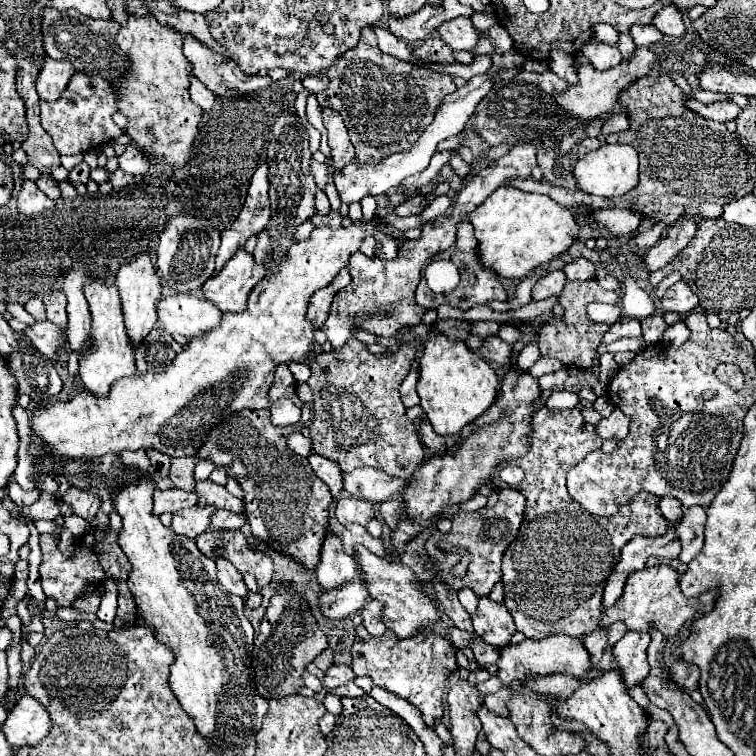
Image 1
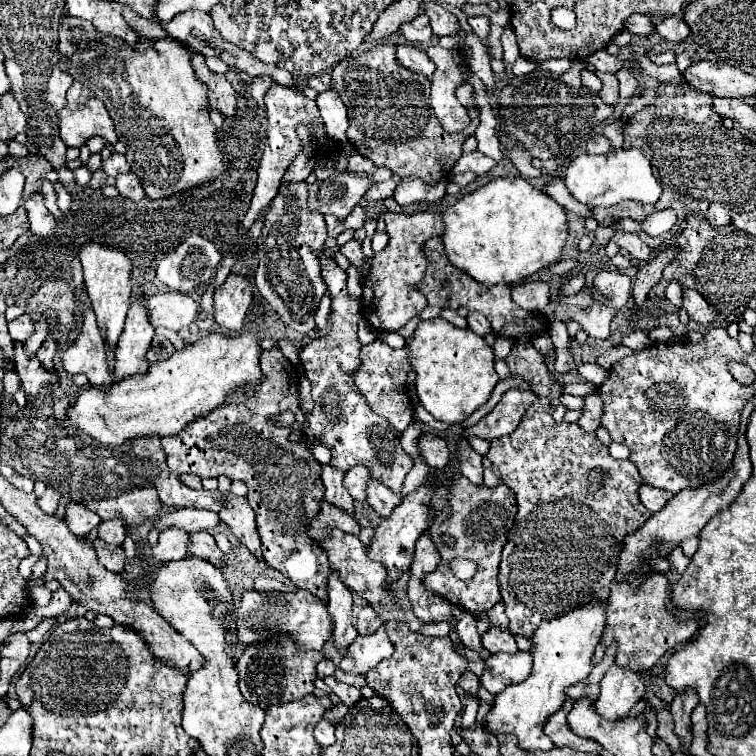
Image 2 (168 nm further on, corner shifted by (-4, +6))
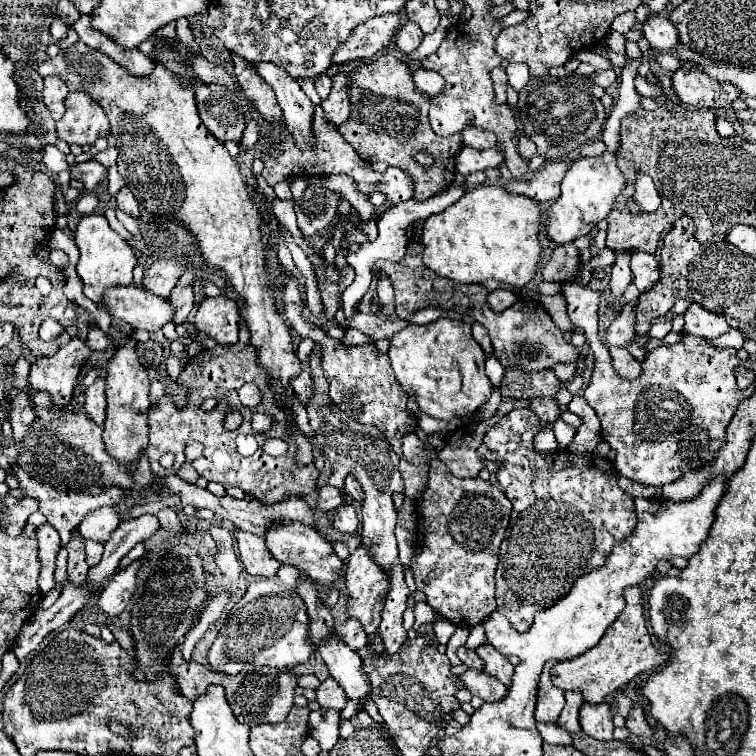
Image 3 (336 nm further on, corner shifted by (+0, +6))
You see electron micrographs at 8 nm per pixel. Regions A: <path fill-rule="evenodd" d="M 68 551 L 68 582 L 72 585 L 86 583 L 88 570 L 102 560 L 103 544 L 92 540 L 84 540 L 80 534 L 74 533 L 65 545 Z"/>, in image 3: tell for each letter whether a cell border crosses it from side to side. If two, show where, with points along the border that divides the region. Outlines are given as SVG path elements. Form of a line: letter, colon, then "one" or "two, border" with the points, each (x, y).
A: two, border (85, 540), (83, 542), (84, 560), (90, 567)

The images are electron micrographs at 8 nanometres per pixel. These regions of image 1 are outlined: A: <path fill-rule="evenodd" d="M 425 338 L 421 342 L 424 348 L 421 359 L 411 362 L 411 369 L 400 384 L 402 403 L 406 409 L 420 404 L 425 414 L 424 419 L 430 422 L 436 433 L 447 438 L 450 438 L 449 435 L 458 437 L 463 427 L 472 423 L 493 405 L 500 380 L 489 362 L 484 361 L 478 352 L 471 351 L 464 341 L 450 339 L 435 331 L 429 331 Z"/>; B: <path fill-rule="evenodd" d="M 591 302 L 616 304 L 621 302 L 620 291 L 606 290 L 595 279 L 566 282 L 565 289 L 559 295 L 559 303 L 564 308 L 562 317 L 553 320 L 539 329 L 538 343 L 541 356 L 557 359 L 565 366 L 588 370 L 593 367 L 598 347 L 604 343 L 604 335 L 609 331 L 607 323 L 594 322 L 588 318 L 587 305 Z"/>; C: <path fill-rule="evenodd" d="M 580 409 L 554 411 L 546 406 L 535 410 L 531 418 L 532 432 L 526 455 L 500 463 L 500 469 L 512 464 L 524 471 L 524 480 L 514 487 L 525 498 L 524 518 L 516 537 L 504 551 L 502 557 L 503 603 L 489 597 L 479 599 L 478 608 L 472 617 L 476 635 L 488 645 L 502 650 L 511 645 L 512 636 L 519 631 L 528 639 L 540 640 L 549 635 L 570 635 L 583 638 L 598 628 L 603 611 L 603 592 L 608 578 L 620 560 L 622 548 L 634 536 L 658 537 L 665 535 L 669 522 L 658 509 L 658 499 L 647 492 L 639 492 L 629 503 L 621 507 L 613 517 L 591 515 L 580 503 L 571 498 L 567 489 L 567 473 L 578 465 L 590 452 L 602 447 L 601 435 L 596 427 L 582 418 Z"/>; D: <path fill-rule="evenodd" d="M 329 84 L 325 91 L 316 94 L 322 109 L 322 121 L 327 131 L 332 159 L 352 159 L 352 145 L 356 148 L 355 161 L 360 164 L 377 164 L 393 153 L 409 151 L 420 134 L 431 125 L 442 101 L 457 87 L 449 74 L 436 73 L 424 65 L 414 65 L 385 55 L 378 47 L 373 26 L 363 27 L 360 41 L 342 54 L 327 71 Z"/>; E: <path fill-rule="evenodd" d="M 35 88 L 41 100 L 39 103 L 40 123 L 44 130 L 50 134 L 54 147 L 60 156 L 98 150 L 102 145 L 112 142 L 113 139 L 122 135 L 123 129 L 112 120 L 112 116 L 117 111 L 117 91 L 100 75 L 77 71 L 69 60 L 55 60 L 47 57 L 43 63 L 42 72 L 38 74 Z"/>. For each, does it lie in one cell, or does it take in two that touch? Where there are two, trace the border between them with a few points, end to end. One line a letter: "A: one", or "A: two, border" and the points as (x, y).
A: two, border (419, 360), (415, 386), (419, 403)
B: one
C: two, border (503, 603), (512, 617), (513, 625), (517, 630)
D: two, border (323, 108), (333, 108), (342, 118), (347, 128), (349, 141), (352, 144)
E: two, border (77, 71), (69, 79), (61, 95), (56, 100), (52, 102), (41, 101)

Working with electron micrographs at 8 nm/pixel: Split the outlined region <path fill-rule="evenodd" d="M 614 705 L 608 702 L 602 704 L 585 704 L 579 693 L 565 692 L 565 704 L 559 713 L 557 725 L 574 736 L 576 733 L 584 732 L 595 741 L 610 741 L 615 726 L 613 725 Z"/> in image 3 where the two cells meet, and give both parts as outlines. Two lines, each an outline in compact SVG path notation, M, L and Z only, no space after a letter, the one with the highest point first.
M565 692L565 704L559 713L557 725L568 731L572 736L581 732L581 728L579 728L579 711L583 704L583 699L579 696L579 693Z
M606 701L596 705L584 703L579 711L579 728L595 741L610 741L615 728L613 714L614 705Z

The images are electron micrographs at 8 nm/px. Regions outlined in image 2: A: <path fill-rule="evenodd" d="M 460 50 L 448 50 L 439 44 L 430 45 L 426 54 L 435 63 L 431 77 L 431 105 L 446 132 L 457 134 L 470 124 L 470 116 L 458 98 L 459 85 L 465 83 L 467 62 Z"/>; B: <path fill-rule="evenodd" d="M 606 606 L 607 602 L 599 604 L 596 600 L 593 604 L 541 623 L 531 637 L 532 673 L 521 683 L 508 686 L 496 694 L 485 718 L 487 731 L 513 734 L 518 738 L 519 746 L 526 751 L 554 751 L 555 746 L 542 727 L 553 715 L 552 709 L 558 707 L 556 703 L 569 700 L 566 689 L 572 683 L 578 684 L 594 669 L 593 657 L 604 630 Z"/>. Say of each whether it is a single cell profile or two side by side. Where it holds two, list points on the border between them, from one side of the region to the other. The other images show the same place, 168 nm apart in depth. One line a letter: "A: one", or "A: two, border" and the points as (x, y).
A: one
B: one

